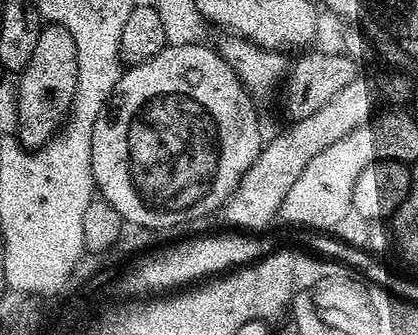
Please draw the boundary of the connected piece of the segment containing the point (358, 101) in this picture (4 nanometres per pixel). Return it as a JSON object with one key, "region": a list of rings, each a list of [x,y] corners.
{"region":[[[358,75],[354,81],[347,83],[339,95],[334,95],[325,106],[319,107],[315,115],[307,115],[303,119],[293,121],[290,129],[282,131],[278,137],[264,142],[251,167],[243,175],[243,179],[235,187],[235,191],[221,206],[220,216],[225,216],[227,224],[237,231],[263,231],[271,221],[277,221],[281,212],[283,199],[287,199],[287,191],[295,184],[295,179],[303,175],[303,167],[311,163],[319,151],[323,151],[331,143],[343,139],[359,126],[366,124],[374,116],[377,105],[377,89],[365,78]]]}

